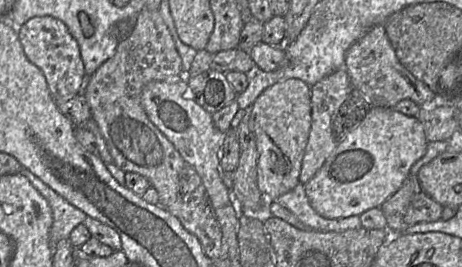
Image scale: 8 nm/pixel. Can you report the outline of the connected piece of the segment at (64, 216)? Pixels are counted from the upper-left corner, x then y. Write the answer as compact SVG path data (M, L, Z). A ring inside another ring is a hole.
M23 169L20 173L29 179L52 209L53 224L50 230L50 243L54 249L61 240L69 238L75 227L83 224L87 214L69 203L28 169Z

